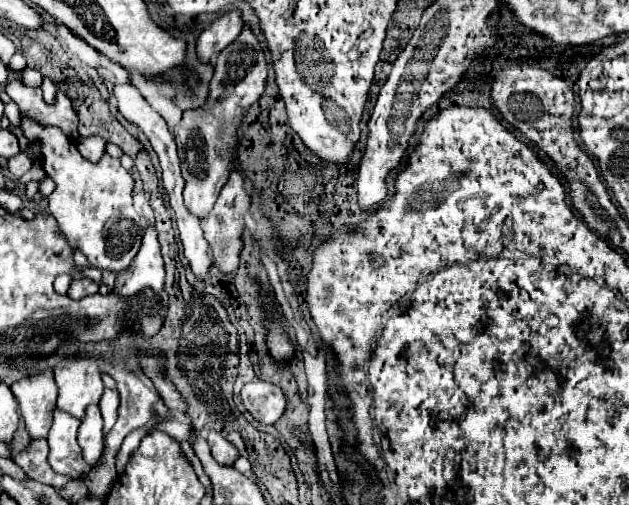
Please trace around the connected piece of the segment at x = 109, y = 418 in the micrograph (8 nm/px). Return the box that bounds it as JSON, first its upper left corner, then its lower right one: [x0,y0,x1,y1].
[100,388,120,446]

